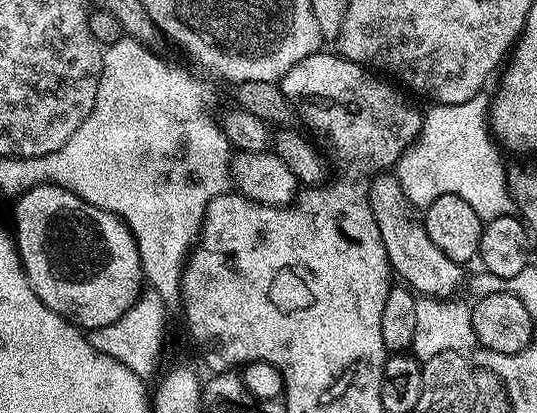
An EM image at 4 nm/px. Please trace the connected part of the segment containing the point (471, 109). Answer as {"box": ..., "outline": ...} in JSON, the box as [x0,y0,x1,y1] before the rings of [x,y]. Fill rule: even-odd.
{"box":[394,94,517,221],"outline":[[[481,94],[470,98],[470,102],[432,104],[429,109],[423,113],[416,143],[404,151],[394,169],[409,202],[423,210],[442,194],[458,194],[474,206],[482,221],[517,215],[508,189],[508,168],[500,157],[497,141],[490,135],[489,97]]]}

